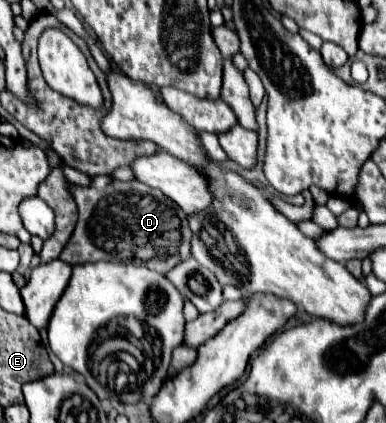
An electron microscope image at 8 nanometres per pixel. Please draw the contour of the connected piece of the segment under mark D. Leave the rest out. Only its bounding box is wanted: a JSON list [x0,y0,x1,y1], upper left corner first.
[59,176,191,274]

